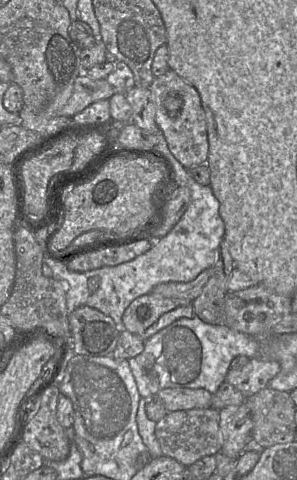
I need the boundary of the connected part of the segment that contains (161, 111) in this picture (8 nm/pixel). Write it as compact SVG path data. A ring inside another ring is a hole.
M169 69L154 78L149 90L155 105L156 124L162 131L171 154L187 169L207 163L209 143L206 117L196 88Z

